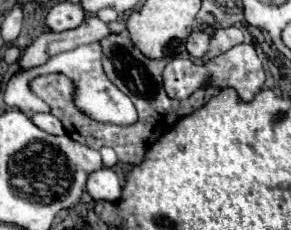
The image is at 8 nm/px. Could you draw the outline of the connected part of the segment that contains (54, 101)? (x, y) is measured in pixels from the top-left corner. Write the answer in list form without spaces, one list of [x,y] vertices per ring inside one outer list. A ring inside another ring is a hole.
[[[126,31],[124,33],[110,33],[108,37],[104,37],[100,41],[100,45],[102,45],[102,51],[104,51],[104,73],[106,73],[106,77],[118,89],[122,89],[122,93],[126,93],[132,99],[132,103],[136,105],[138,121],[134,125],[106,125],[106,123],[98,123],[96,119],[82,113],[76,107],[76,101],[74,101],[74,97],[76,97],[74,83],[60,73],[36,77],[30,83],[30,87],[40,99],[44,99],[50,105],[50,113],[60,119],[68,137],[72,137],[74,141],[78,141],[86,147],[92,147],[92,149],[100,149],[100,147],[108,145],[116,151],[118,159],[122,163],[136,165],[144,159],[146,149],[158,137],[162,137],[166,131],[170,131],[180,117],[190,115],[192,111],[196,111],[204,103],[204,93],[206,93],[208,83],[204,83],[200,89],[196,89],[188,99],[182,99],[182,101],[170,99],[164,91],[164,85],[162,85],[162,69],[166,67],[168,59],[148,59],[148,57],[144,57],[142,51],[138,47],[130,45],[128,39],[124,39],[122,35],[126,37],[128,33]]]

